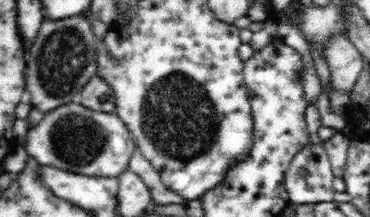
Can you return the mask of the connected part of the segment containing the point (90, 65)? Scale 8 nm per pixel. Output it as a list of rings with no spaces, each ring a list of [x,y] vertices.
[[[84,16],[45,19],[26,49],[26,87],[34,109],[46,113],[66,103],[78,102],[82,88],[97,75],[96,36]]]

